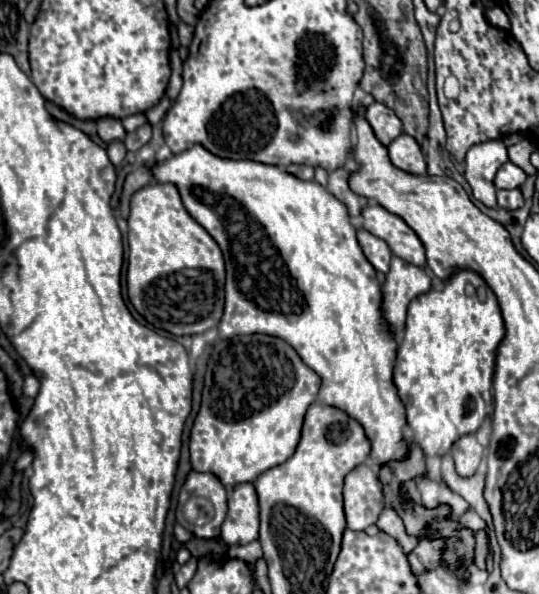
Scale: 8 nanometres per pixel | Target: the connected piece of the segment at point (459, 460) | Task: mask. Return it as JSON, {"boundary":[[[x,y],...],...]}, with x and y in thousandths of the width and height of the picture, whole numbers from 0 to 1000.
{"boundary":[[[863,732],[855,736],[840,756],[837,766],[844,773],[844,786],[848,796],[855,803],[874,803],[885,796],[889,783],[892,783],[892,769],[896,769],[896,753],[889,749],[889,742],[881,739],[881,732]]]}

